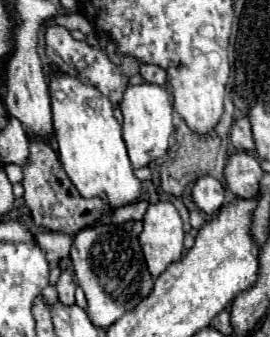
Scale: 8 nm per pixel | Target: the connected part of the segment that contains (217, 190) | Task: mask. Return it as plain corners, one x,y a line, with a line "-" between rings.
202,176
192,188
192,198
200,210
206,214
216,214
224,204
224,188
216,178

